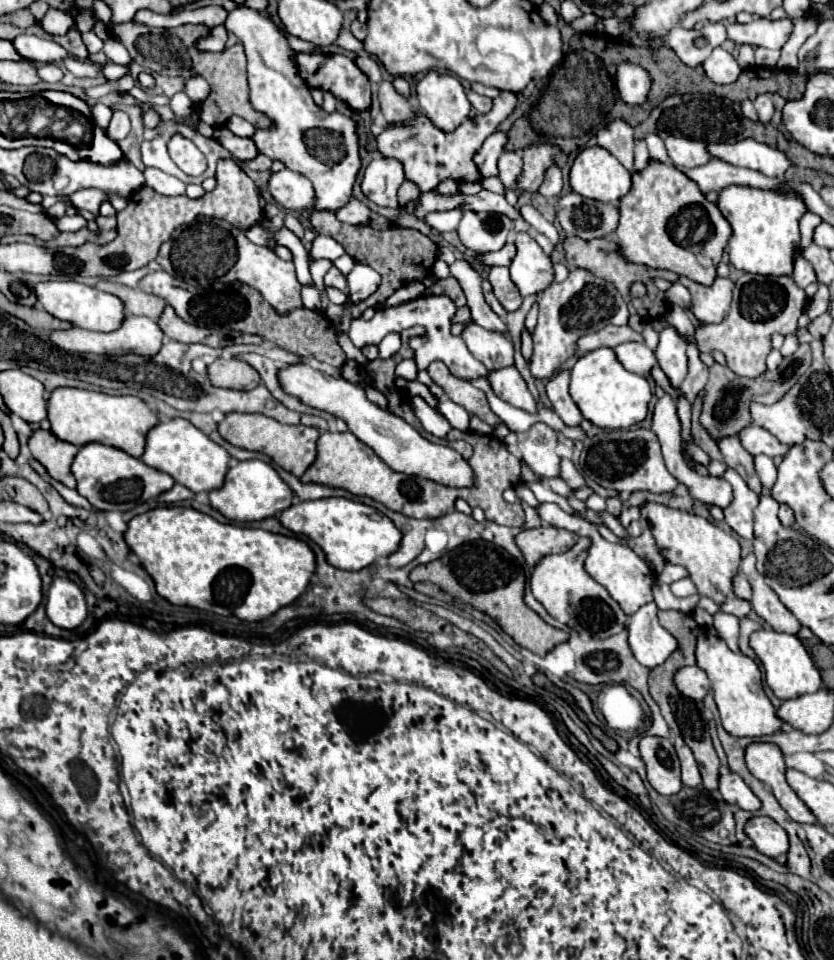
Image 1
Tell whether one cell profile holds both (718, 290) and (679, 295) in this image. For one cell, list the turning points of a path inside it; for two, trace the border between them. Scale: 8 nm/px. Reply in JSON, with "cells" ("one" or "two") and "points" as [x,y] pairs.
{"cells":"two","points":[[679,281],[680,284],[683,284],[686,288],[688,288],[690,294],[692,295],[693,308],[691,309]]}

